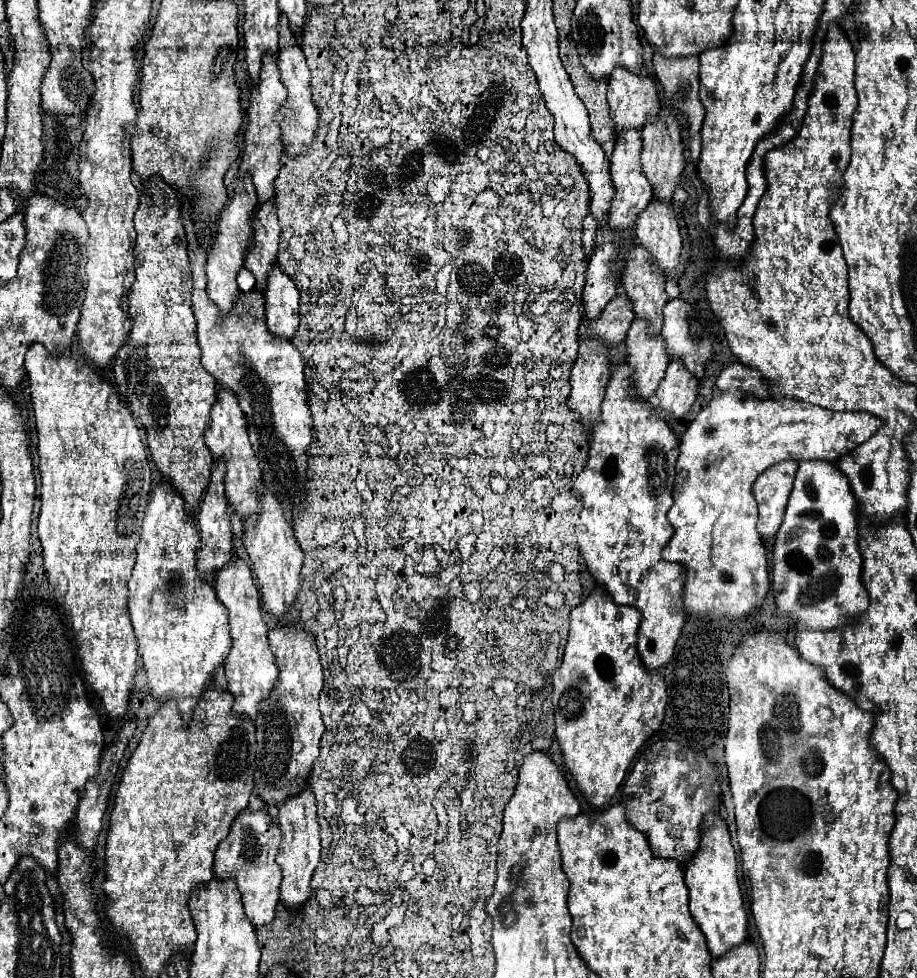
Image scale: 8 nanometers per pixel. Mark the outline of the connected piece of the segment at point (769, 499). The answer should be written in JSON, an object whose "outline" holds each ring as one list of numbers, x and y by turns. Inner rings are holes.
{"outline":[[794,460,774,464,764,470,752,486,758,502,758,532,760,536,774,536,782,524,784,508,794,484,798,464]]}

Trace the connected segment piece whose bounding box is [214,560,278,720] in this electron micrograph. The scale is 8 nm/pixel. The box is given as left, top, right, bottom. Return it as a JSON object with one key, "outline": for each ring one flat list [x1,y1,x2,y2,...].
{"outline":[[232,560,216,572,214,590,218,600,228,608,228,624,232,636,232,648,224,662,228,690,234,696,234,714,254,720,258,716,258,706,272,692,278,680,278,668,274,664,274,654,268,648,268,628,262,618,262,606,258,588,244,560]]}

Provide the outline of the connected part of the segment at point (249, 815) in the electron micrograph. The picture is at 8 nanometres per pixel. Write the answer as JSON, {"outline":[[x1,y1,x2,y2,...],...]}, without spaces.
{"outline":[[244,810,236,816,228,838,216,850,214,856,214,876,224,882,228,878,236,880,236,886,242,894,242,904,246,916,256,928,262,928,274,920,276,906,278,906,278,890,282,882,282,872,274,862,278,848,280,848,280,828,274,824,272,816,264,810]]}

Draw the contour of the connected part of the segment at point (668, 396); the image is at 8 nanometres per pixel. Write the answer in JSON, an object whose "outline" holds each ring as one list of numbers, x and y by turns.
{"outline":[[672,360,668,364,666,376,660,382,656,396,660,398,658,408,672,418,682,418,692,408,698,394,696,378,684,368,680,360]]}

